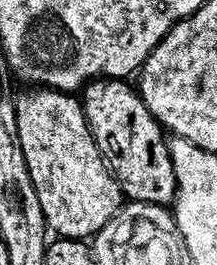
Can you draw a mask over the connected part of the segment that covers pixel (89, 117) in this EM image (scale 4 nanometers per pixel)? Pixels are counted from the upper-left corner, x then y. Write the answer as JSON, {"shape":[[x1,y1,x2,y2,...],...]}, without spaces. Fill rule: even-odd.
{"shape":[[101,77,87,82,81,90,83,114,87,125,91,129,93,139,101,151,101,155,111,168,111,174,117,179,119,189,125,194,128,202,140,201,145,204,170,206,175,199,177,179,173,171,173,159,169,155,167,146,169,137,159,121,151,114,149,107,139,98,134,88,127,86,128,82,123,79]]}

